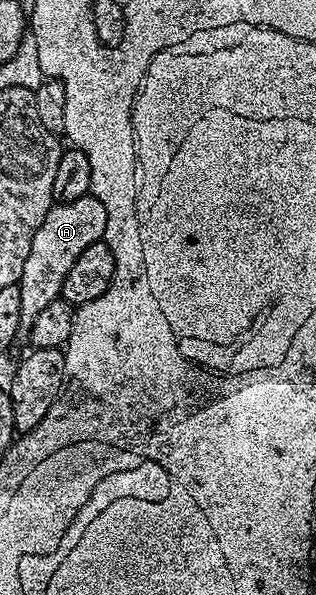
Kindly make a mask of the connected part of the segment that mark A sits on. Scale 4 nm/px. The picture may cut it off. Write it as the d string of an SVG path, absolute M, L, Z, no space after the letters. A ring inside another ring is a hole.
M92 194L75 198L75 202L54 203L47 218L43 218L43 226L39 226L35 238L31 238L31 254L27 254L27 263L23 266L19 290L22 329L28 330L34 318L60 297L63 278L67 278L75 258L79 258L87 246L105 240L108 230L109 208Z

